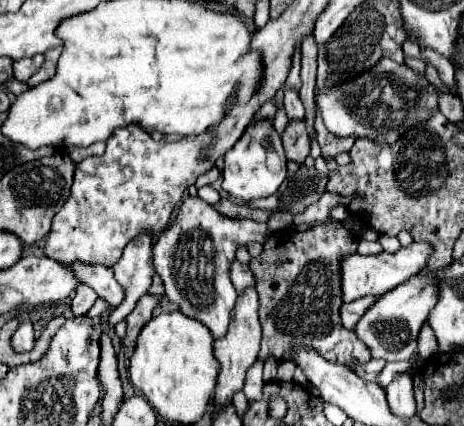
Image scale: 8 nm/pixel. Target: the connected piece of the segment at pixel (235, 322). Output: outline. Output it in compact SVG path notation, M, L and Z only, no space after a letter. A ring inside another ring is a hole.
M247 287L237 297L237 303L233 307L227 333L223 337L219 337L219 339L213 341L213 355L219 361L219 375L217 375L217 385L215 385L215 403L217 403L217 407L229 403L231 397L233 397L233 393L243 389L245 373L257 361L259 343L261 343L261 325L259 325L257 309L259 309L257 291L255 291L255 287Z

